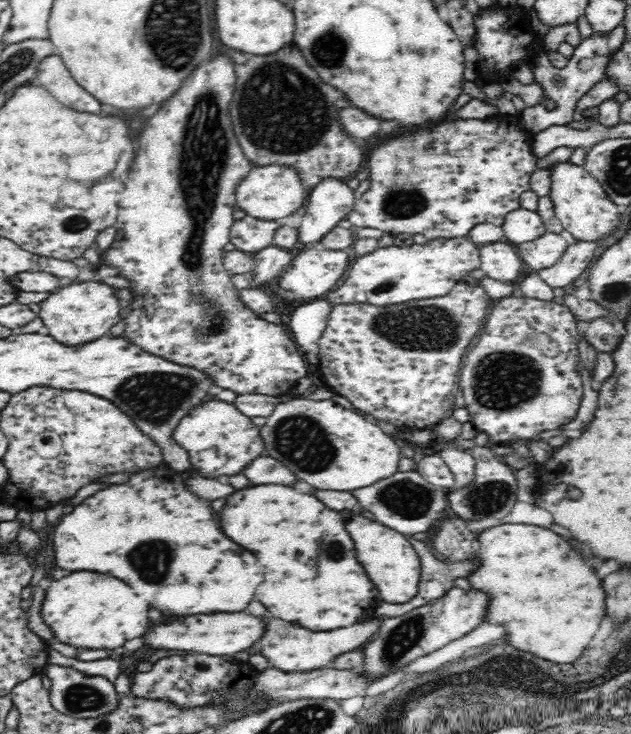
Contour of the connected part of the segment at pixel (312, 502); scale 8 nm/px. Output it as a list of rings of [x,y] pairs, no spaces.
[[[254,486],[228,496],[224,510],[220,512],[220,524],[224,534],[252,552],[264,566],[266,580],[256,590],[256,600],[262,602],[272,618],[282,618],[286,622],[300,624],[308,630],[336,630],[350,626],[360,620],[360,616],[372,616],[376,605],[382,600],[378,589],[358,563],[354,552],[354,541],[344,529],[349,511],[334,512],[326,508],[320,500],[308,494],[300,494],[288,486]]]

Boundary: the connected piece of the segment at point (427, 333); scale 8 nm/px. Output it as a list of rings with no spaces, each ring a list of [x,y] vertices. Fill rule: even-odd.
[[[458,282],[451,288],[448,294],[441,297],[408,301],[400,304],[388,305],[387,307],[377,307],[368,303],[348,303],[332,306],[326,329],[322,332],[319,342],[319,369],[317,373],[320,375],[320,380],[323,382],[324,386],[331,389],[334,394],[346,397],[360,413],[372,415],[372,418],[378,421],[382,420],[382,422],[388,422],[399,429],[406,428],[414,430],[425,427],[430,429],[432,427],[437,427],[446,416],[450,416],[454,409],[454,396],[459,384],[456,376],[458,376],[461,361],[467,349],[472,346],[477,334],[486,323],[486,316],[488,316],[488,310],[490,310],[493,300],[491,299],[490,302],[484,301],[485,296],[484,289],[480,285],[470,286],[470,284],[468,284],[468,286],[466,286],[463,282]]]

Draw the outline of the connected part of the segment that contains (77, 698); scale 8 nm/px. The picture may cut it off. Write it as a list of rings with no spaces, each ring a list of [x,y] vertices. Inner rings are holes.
[[[54,664],[48,665],[46,676],[51,682],[50,691],[48,691],[50,704],[58,712],[74,718],[96,718],[102,714],[108,714],[116,710],[121,700],[112,682],[104,676],[88,676],[74,668],[64,668],[64,666],[54,666]]]

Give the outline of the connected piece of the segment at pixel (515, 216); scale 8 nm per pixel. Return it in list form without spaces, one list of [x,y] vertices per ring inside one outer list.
[[[524,208],[509,213],[501,227],[506,238],[515,246],[547,233],[540,216]]]

